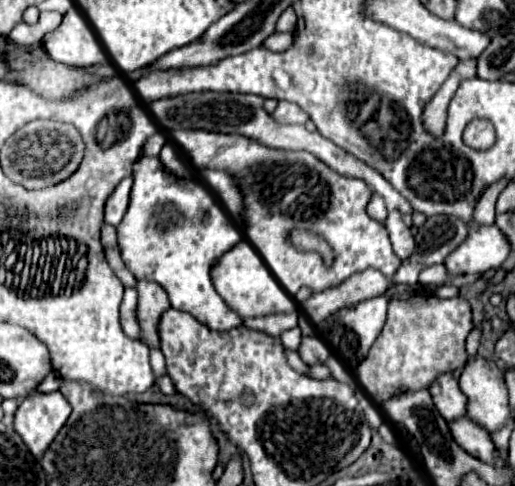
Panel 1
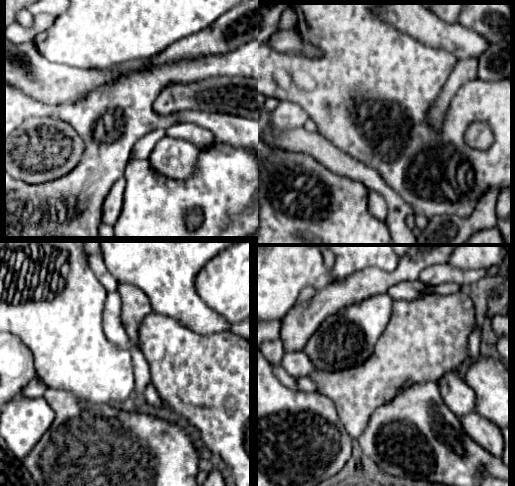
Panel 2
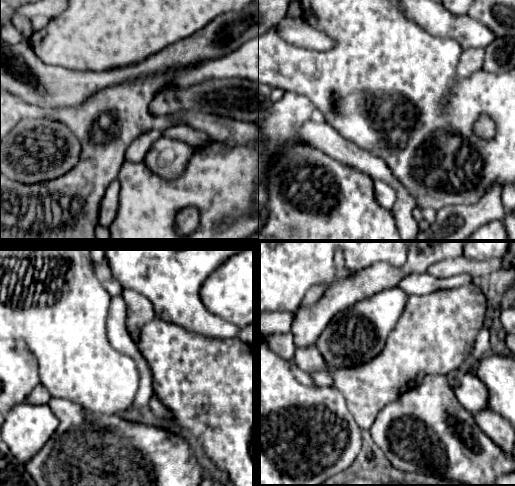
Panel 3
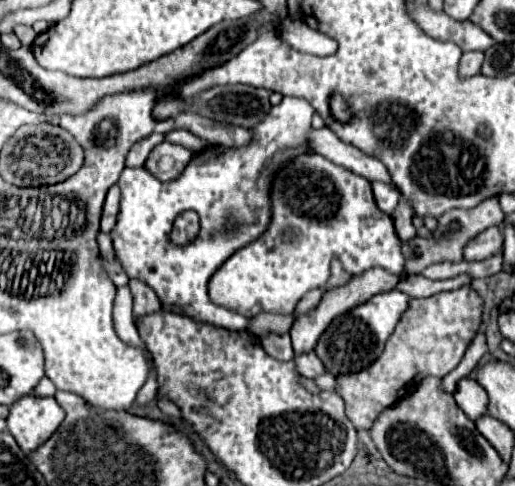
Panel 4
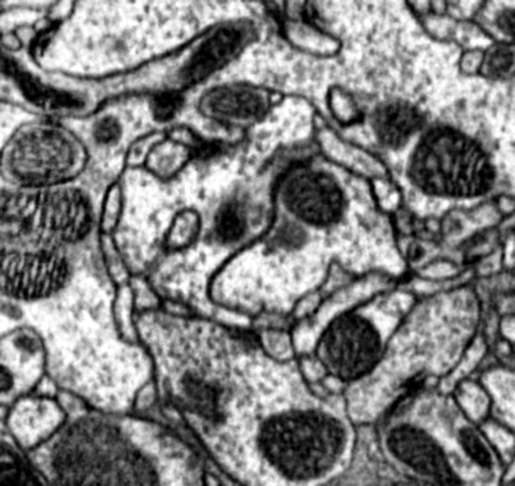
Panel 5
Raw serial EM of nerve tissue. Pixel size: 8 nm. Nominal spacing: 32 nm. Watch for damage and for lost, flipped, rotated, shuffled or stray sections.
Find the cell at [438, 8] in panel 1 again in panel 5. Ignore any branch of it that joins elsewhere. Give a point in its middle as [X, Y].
[463, 2]

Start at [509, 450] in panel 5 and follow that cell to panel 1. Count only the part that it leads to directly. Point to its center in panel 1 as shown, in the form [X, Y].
[476, 441]

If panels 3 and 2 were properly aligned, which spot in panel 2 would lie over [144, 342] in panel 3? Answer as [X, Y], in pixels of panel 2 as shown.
[141, 335]

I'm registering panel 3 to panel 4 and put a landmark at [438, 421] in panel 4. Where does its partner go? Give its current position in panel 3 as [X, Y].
[441, 418]

